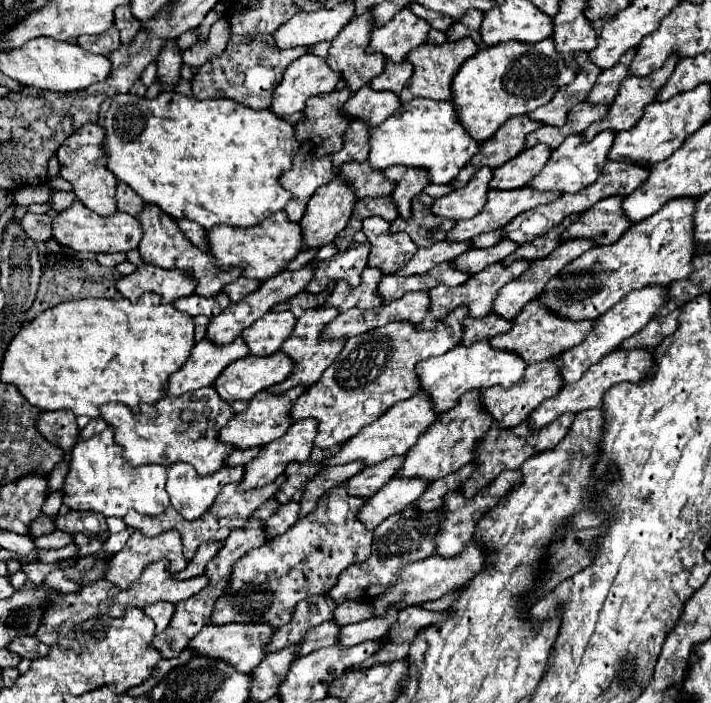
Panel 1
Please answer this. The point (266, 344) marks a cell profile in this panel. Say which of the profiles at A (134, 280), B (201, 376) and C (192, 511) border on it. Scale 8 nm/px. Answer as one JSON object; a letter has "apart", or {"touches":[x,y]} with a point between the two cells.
{"A":"apart","B":{"touches":[246,344]},"C":"apart"}

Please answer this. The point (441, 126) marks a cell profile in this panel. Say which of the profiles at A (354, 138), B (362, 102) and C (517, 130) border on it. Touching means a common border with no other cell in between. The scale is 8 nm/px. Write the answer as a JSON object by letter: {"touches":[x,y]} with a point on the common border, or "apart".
{"A":{"touches":[369,142]},"B":{"touches":[388,117]},"C":{"touches":[476,152]}}

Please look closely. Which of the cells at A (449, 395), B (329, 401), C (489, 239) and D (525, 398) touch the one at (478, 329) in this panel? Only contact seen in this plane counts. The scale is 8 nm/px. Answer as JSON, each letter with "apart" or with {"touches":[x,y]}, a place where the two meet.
{"A":{"touches":[476,340]},"B":{"touches":[463,328]},"C":"apart","D":"apart"}

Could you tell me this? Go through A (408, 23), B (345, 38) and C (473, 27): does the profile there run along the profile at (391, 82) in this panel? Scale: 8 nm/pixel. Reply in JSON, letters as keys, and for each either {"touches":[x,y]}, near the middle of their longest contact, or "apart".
{"A":{"touches":[395,62]},"B":{"touches":[379,73]},"C":"apart"}

